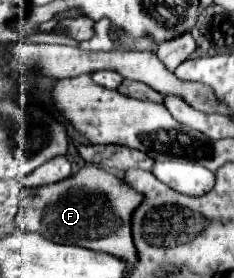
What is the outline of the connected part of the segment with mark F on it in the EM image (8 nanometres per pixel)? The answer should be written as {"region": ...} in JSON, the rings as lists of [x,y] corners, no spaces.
{"region":[[[86,166],[66,182],[24,190],[16,224],[22,230],[38,232],[54,242],[72,242],[136,262],[138,256],[130,238],[130,210],[134,210],[138,202],[142,202],[142,198],[138,198],[134,190],[126,190],[122,180],[96,166]]]}

